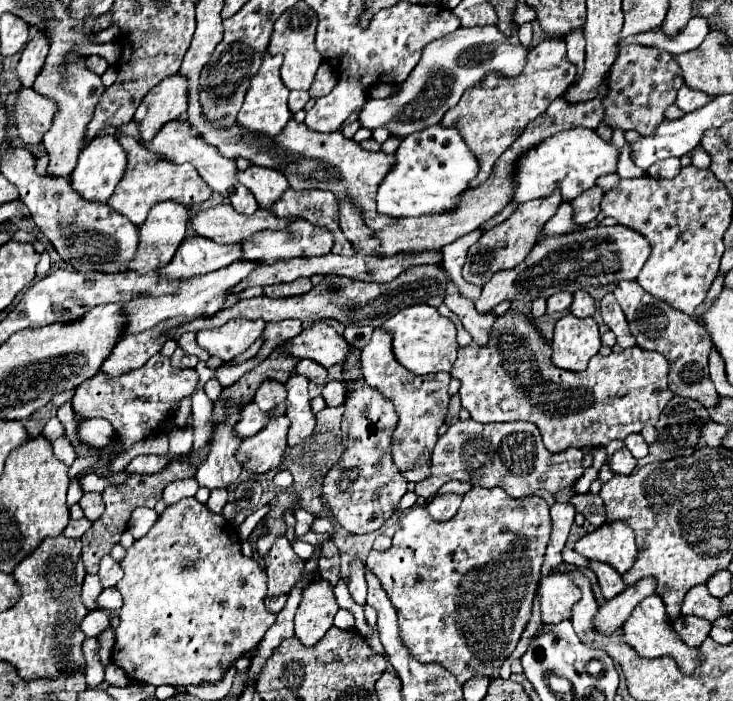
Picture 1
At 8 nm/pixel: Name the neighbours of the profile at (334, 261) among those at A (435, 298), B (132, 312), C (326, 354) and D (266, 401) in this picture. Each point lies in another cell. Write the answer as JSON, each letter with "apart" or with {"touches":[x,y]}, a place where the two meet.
{"A":{"touches":[381,282]},"B":{"touches":[243,279]},"C":"apart","D":"apart"}

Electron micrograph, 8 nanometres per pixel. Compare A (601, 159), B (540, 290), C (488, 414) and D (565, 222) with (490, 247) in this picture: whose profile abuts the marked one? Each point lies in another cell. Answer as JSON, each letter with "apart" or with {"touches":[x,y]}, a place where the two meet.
{"A":{"touches":[545,196]},"B":{"touches":[512,267]},"C":"apart","D":{"touches":[551,218]}}

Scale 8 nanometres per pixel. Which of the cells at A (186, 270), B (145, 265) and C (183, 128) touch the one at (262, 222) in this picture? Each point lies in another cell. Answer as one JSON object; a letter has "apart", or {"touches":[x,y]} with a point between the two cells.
{"A":{"touches":[216,241]},"B":{"touches":[187,217]},"C":{"touches":[239,212]}}

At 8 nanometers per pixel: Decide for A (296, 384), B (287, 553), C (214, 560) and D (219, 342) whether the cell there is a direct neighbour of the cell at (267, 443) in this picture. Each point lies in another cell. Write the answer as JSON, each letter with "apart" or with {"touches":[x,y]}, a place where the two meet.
{"A":{"touches":[287,429]},"B":"apart","C":"apart","D":"apart"}

